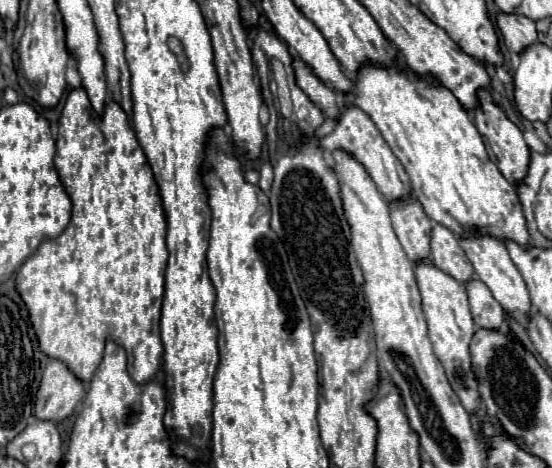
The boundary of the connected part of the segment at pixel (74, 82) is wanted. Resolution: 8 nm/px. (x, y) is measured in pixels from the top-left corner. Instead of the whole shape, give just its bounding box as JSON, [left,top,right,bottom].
[66,55,81,88]

